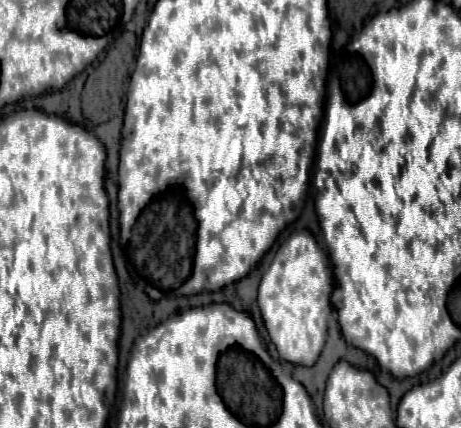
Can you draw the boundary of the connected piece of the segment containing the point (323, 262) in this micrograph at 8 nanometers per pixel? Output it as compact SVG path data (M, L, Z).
M309 231L293 233L279 249L259 283L257 305L269 333L271 343L277 347L281 359L311 367L315 365L327 337L327 319L331 313L331 289L333 275L325 251L319 249L317 241Z

